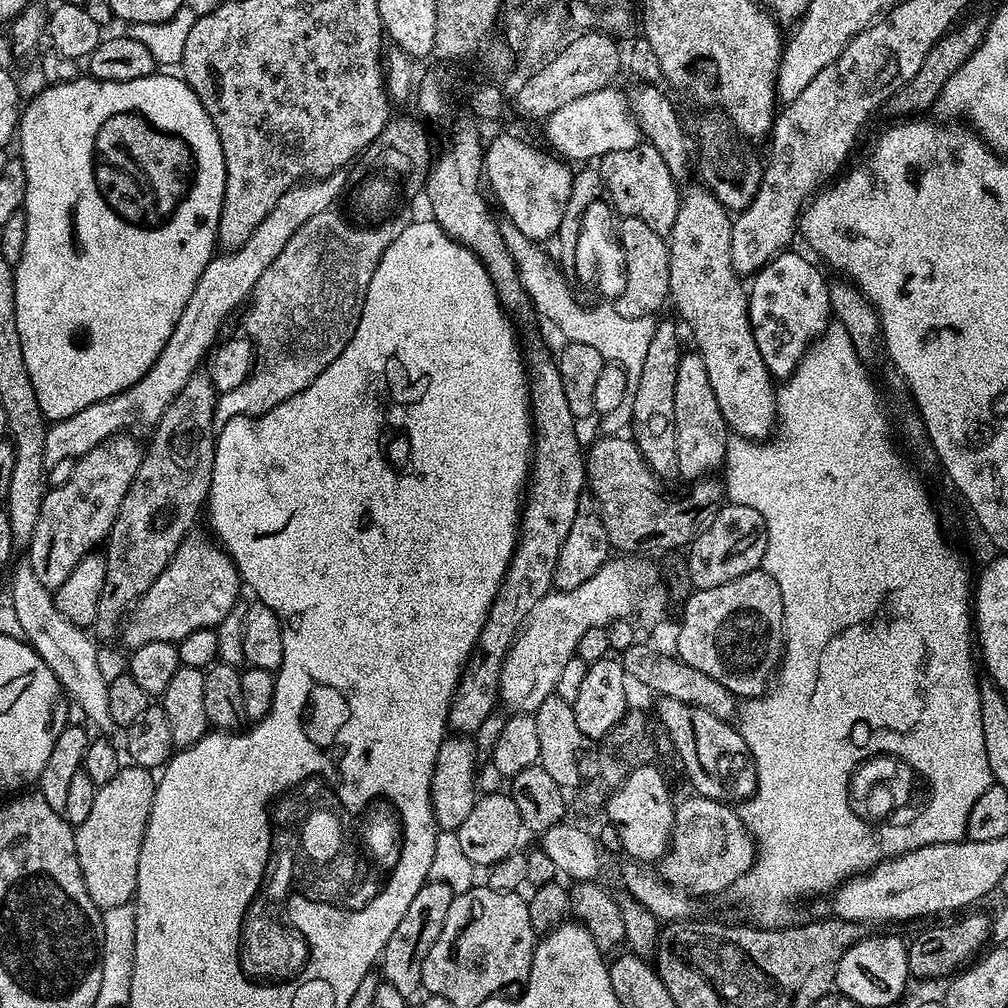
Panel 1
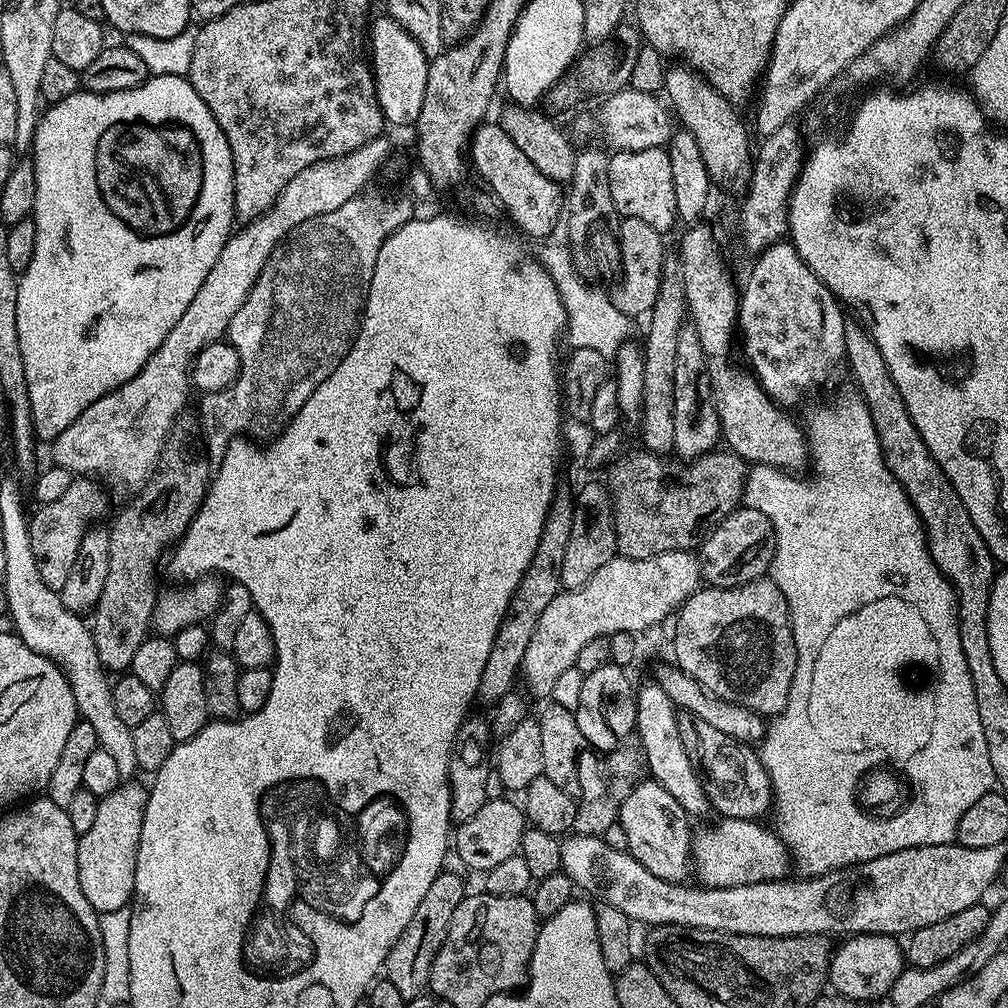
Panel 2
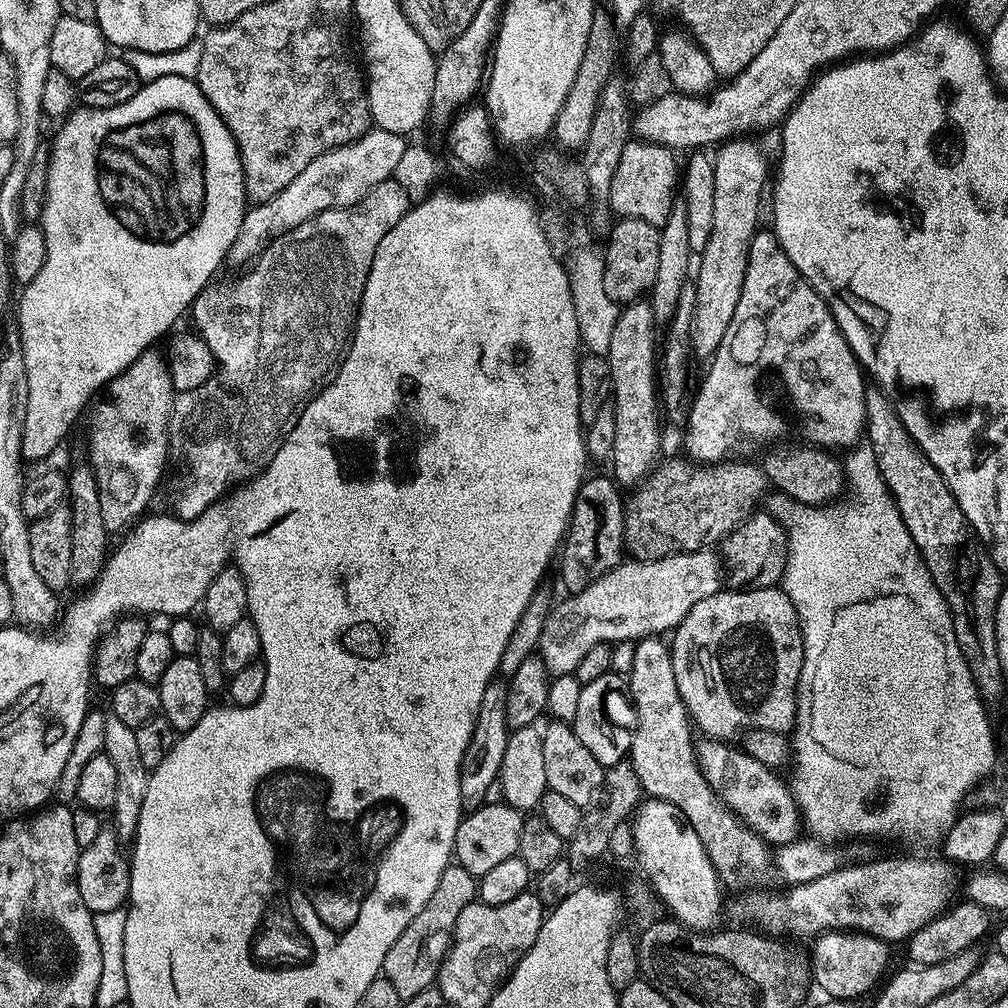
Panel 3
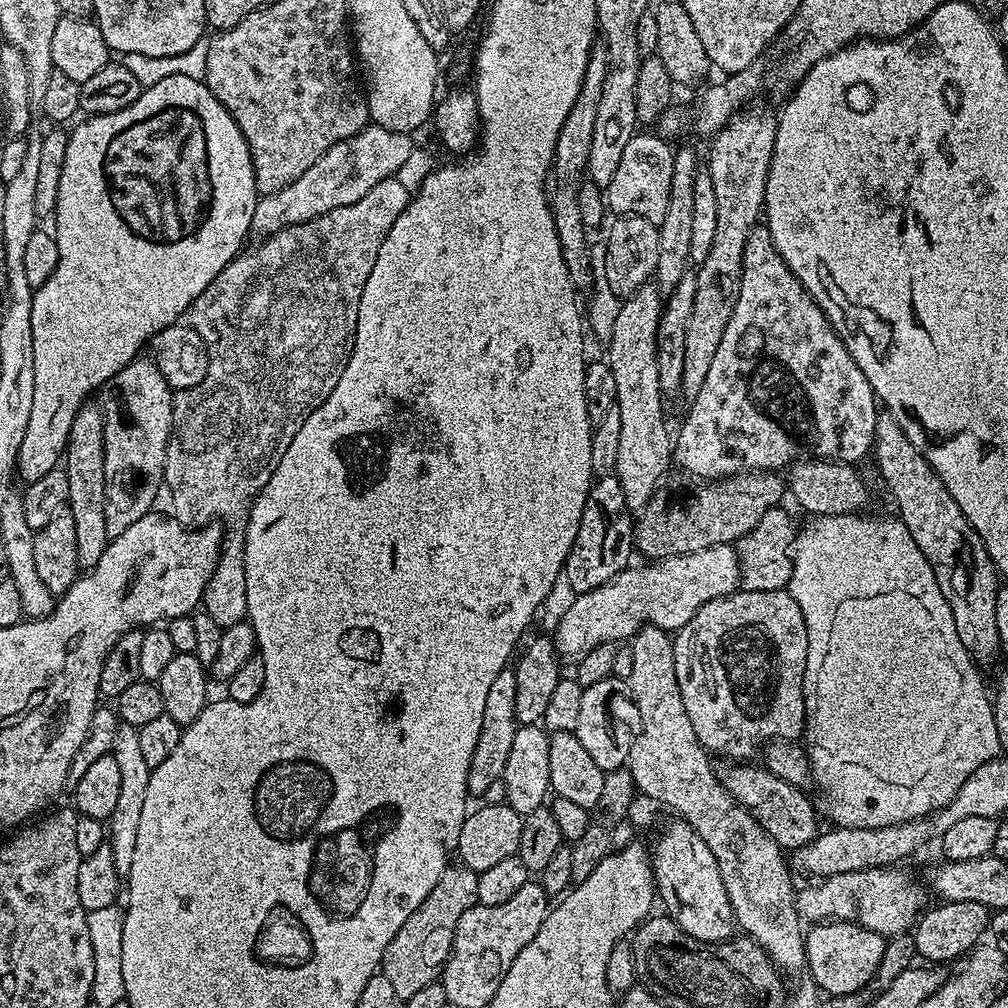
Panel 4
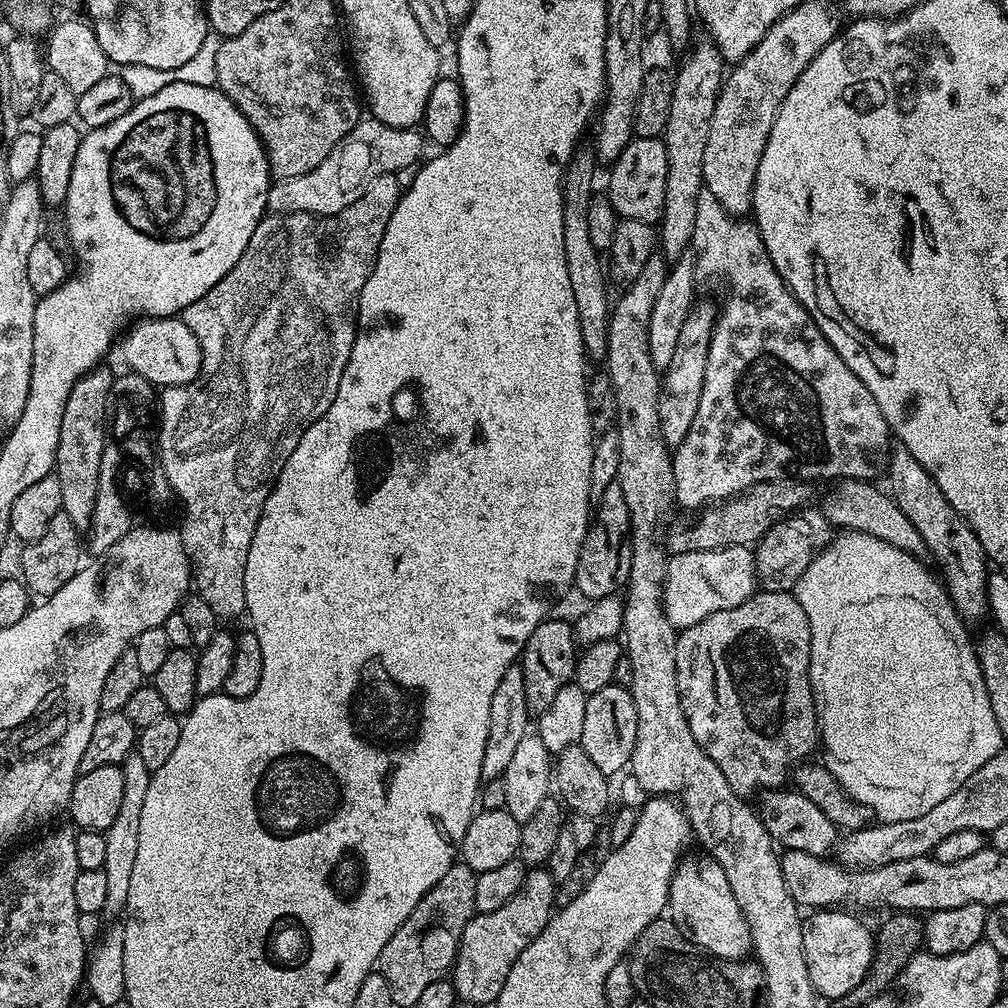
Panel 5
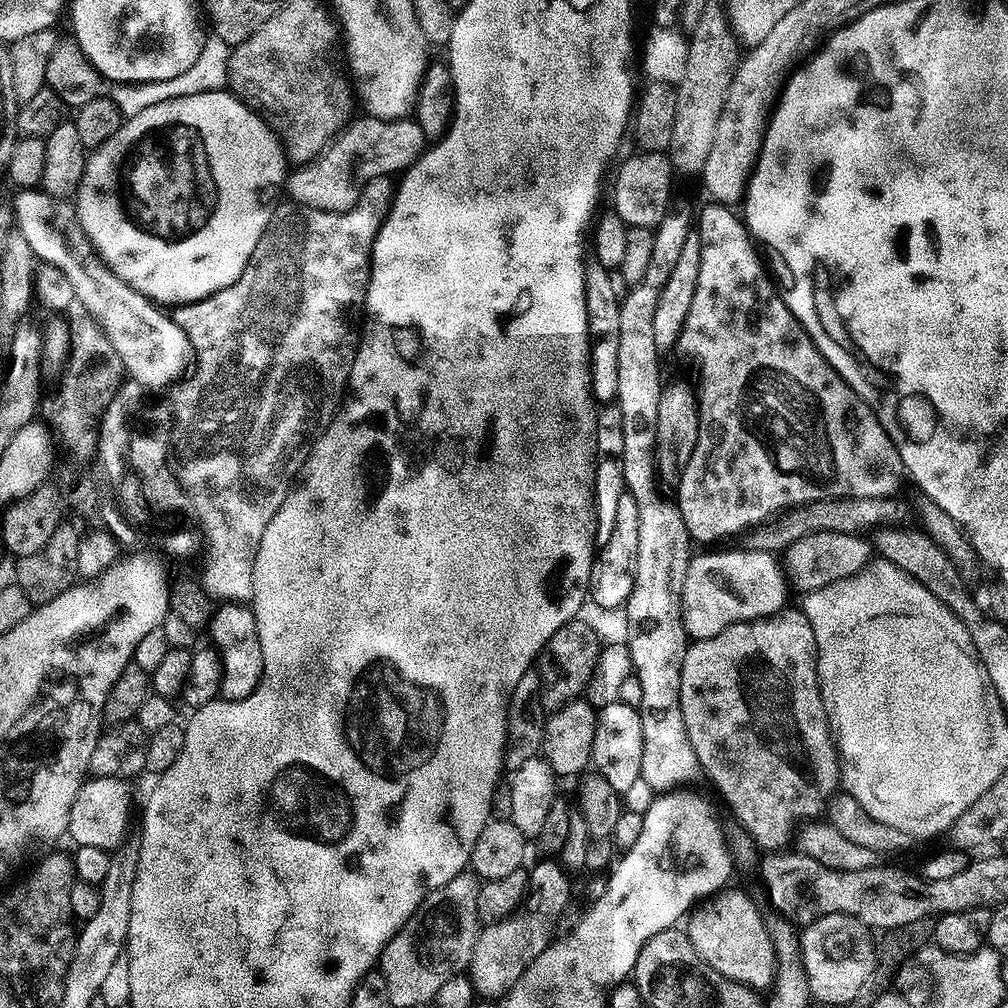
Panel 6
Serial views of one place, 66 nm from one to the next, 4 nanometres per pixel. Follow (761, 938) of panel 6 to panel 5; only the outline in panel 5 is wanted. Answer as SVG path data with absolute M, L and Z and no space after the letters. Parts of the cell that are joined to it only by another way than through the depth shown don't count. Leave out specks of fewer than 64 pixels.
M711 858L704 860L681 859L672 873L670 890L668 891L667 911L670 919L687 939L691 940L701 952L718 960L742 960L752 952L750 926L746 926L746 918L734 899L734 890L730 890L730 882L726 882L726 874L722 874L722 866Z

